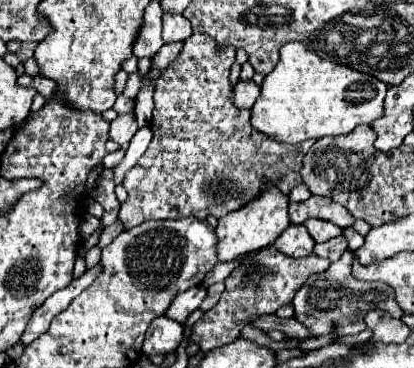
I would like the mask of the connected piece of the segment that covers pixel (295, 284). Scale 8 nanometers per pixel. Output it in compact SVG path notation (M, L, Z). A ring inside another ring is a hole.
M263 248L255 254L247 254L245 262L235 268L235 272L225 280L227 288L221 294L219 304L215 304L211 310L203 314L203 318L193 326L193 332L199 336L199 346L203 352L209 352L211 348L221 348L233 340L239 338L241 330L255 320L257 316L275 314L281 306L291 304L295 292L303 286L303 282L311 274L319 274L329 268L329 260L323 260L319 256L307 256L307 258L289 258L283 256L275 248Z

